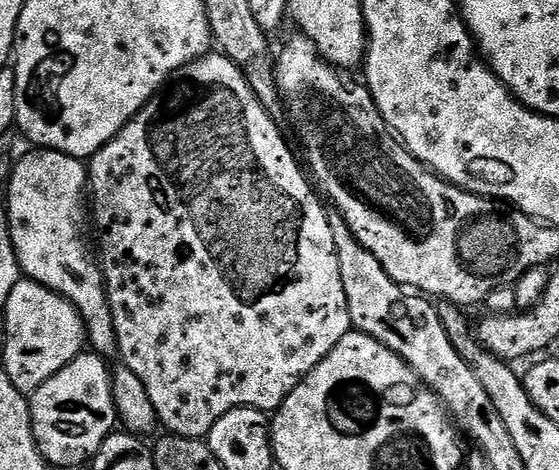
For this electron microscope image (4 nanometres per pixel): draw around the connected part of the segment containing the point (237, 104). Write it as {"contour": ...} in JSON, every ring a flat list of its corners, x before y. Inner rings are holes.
{"contour":[[209,53,195,59,193,63,188,63,182,69,178,69,176,74,169,77,167,83,157,91,155,97,98,154,92,156,87,164,90,184,90,211,91,214,92,211,96,214,96,227,100,230,98,259,102,264,104,285,108,288,108,304,112,310,118,359,120,359,119,362,123,366,128,367,134,373,134,377,138,377,138,381,142,381,142,385,146,385,146,393,156,410,159,426,161,428,165,427,163,430,173,435,181,435,187,439,204,439,220,417,239,407,253,407,265,413,275,412,277,407,283,405,287,395,329,355,334,349,334,345,338,345,338,341,342,341,342,337,346,337,349,331,353,330,352,322,350,321,350,309,346,305,346,289,342,289,342,273,338,273,338,253,334,249,334,233,330,233,329,212,327,210,324,211,323,205,320,204,321,196,314,190,301,160,297,156,297,160,292,156,292,151,288,148,288,143,284,140,283,133,276,127,279,127,277,120,273,119,268,114,268,110,260,104,254,89,250,89,242,69,238,69,238,65,234,65,234,61,230,61,225,55]]}

